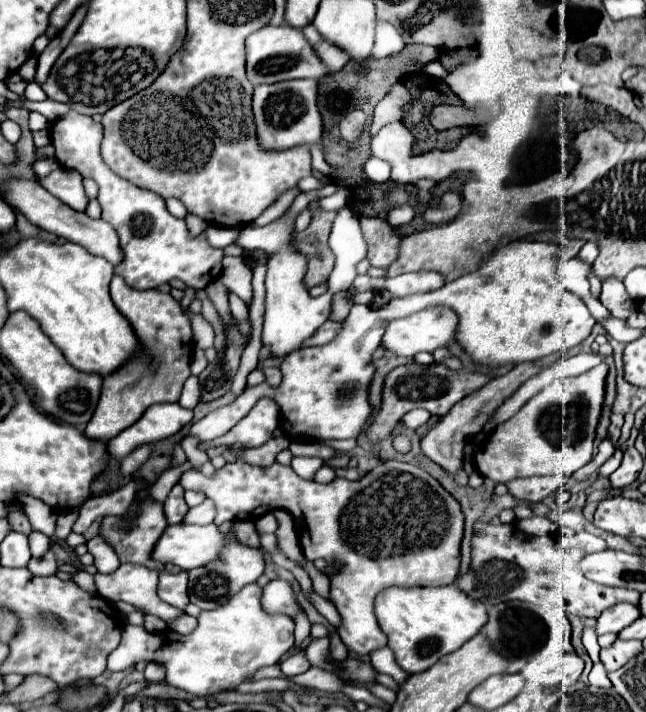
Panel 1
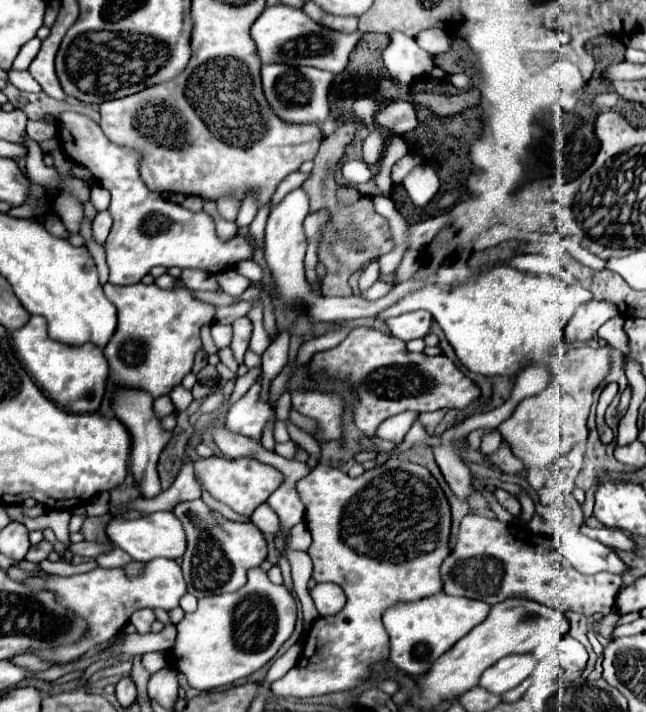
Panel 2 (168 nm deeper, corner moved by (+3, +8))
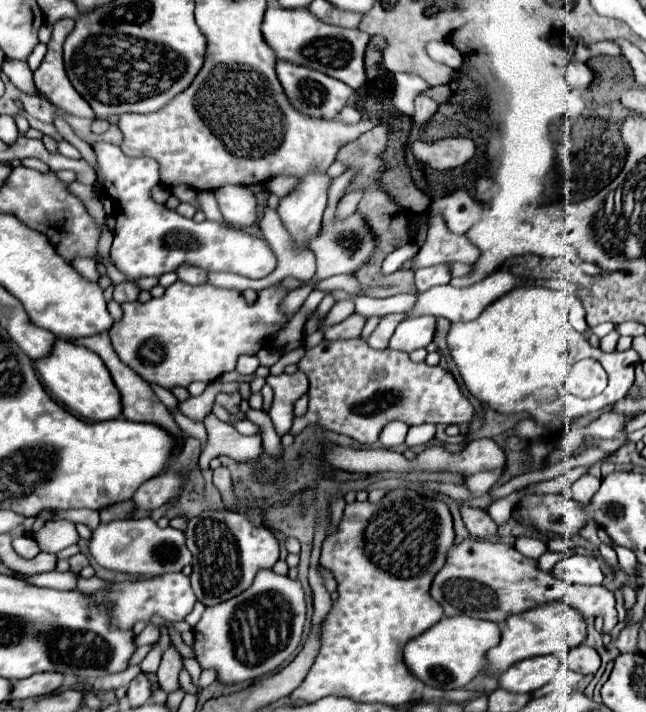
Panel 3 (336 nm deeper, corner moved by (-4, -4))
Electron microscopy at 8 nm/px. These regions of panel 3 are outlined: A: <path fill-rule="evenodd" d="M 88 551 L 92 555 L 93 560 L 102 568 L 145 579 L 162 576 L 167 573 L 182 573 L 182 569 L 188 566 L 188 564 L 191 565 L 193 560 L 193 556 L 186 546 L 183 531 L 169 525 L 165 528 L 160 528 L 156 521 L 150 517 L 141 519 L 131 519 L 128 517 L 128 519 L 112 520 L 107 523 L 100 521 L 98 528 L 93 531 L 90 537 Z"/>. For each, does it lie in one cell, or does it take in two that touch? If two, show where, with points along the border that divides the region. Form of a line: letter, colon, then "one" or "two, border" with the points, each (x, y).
A: one

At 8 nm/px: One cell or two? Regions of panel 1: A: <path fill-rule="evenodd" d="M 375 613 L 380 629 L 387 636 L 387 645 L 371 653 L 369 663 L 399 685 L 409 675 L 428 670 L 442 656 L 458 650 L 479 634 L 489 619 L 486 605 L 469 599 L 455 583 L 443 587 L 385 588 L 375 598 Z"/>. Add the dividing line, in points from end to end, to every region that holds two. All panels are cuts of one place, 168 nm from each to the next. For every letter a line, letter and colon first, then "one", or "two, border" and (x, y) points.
A: two, border (387, 644), (387, 647), (393, 653), (395, 661), (409, 674)

